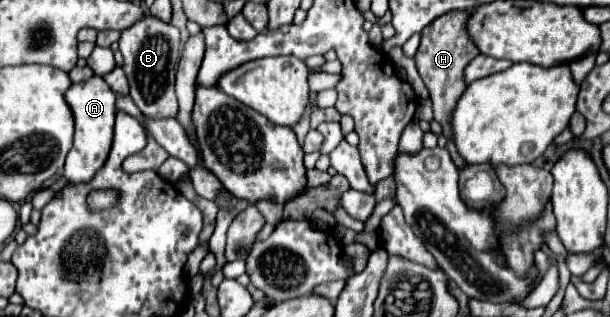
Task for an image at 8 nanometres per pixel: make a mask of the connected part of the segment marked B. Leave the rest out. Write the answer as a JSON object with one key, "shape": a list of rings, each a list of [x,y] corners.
{"shape":[[[145,16],[141,22],[121,32],[119,50],[123,54],[123,70],[131,86],[131,98],[137,108],[151,120],[177,118],[177,98],[175,98],[175,72],[181,56],[179,30],[159,18]]]}

